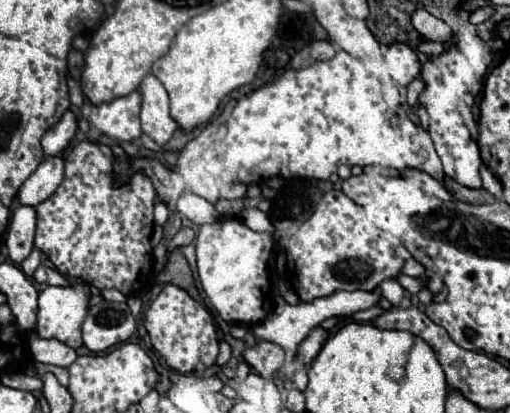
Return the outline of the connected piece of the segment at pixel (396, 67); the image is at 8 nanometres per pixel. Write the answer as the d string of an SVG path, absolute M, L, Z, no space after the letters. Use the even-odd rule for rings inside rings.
M391 44L385 50L385 64L391 78L401 86L407 86L411 80L421 76L421 60L407 44Z

